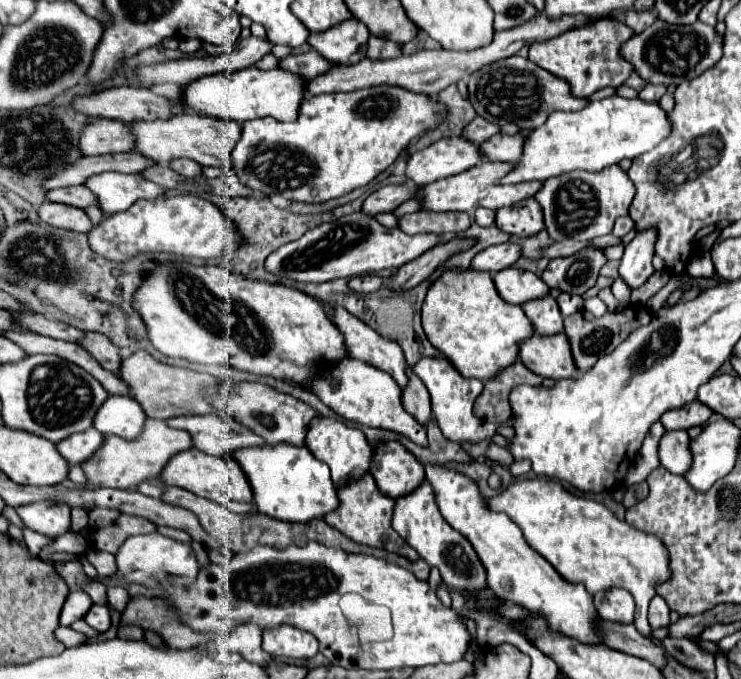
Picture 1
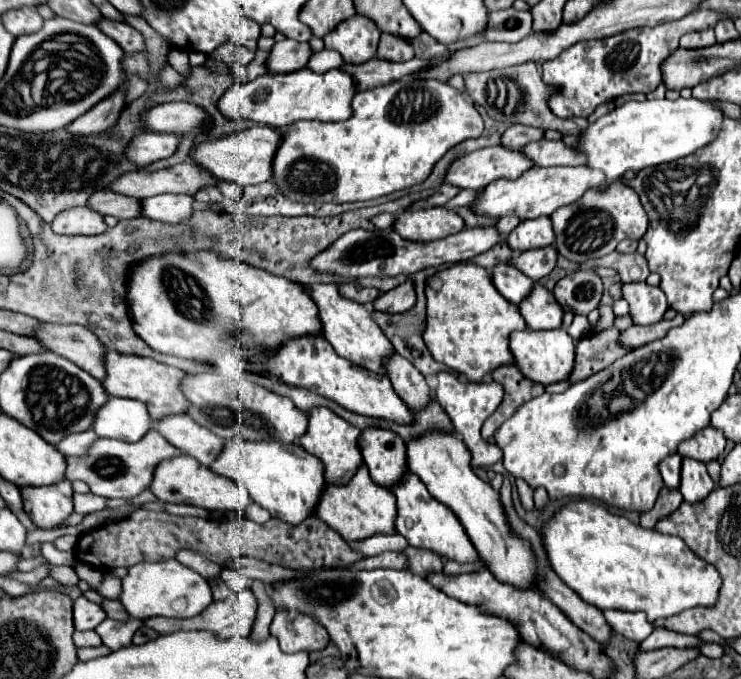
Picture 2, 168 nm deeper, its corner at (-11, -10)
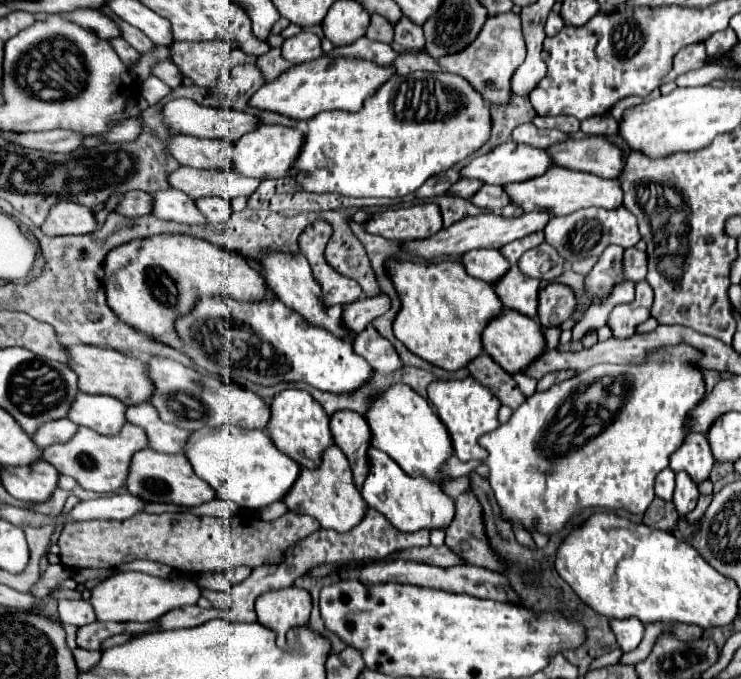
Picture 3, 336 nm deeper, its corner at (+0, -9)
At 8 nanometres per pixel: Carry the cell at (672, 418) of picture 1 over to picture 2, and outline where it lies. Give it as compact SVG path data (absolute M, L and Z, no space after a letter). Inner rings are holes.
M707 427L707 431L699 431L691 443L681 443L679 445L679 455L681 457L691 457L701 463L715 461L723 455L725 451L725 439L721 431L715 431L713 427Z

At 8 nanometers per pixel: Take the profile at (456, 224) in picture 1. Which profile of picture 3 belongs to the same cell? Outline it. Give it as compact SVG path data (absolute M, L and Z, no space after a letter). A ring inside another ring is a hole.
M420 204L412 208L384 210L370 216L366 230L390 240L420 240L430 238L442 228L442 214L438 204Z

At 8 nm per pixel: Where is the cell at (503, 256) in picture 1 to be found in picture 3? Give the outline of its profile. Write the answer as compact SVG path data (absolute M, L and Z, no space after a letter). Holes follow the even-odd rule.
M542 242L540 246L526 250L522 254L518 268L522 270L522 274L526 274L530 278L552 282L556 276L560 276L562 268L564 268L564 260L558 256L558 252L550 244Z

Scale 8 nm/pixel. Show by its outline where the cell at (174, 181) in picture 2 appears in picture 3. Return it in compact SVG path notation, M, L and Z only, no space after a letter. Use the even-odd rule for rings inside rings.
M180 166L172 174L168 174L168 184L176 190L186 192L192 200L202 196L220 196L232 200L236 196L250 196L260 184L260 180L246 178L234 172Z

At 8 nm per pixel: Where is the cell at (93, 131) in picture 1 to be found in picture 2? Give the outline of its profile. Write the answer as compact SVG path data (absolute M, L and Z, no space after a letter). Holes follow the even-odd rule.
M145 131L131 141L131 145L127 149L127 157L131 157L133 163L137 163L139 167L147 167L153 161L175 155L179 143L181 143L179 135Z

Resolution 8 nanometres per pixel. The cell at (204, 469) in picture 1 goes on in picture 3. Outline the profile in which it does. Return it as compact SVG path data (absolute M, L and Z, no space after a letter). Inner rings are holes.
M152 448L140 450L132 458L130 474L126 480L126 488L132 496L138 496L144 502L166 502L166 504L178 504L178 506L200 506L204 502L210 502L216 498L216 490L212 490L204 480L196 478L192 464L184 454L160 454Z

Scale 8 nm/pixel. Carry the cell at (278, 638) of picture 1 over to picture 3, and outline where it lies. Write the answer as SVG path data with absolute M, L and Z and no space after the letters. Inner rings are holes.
M294 586L262 594L256 600L258 622L274 630L278 640L282 640L288 630L306 626L310 622L310 610L312 610L310 594Z

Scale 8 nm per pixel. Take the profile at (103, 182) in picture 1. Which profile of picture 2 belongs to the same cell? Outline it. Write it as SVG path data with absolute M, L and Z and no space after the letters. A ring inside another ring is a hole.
M161 193L143 199L143 215L169 225L179 225L193 215L193 203L191 195Z

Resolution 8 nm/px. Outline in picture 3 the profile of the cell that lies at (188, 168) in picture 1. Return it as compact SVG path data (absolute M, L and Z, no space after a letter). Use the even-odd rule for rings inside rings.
M198 198L194 204L206 216L206 220L210 224L226 222L230 218L230 214L232 214L230 202L222 200L222 198Z

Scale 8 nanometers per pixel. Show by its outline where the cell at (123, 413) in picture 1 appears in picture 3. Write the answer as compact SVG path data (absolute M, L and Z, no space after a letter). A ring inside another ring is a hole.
M80 392L68 412L68 418L78 424L96 430L98 434L118 434L126 424L126 406L112 396L90 396Z

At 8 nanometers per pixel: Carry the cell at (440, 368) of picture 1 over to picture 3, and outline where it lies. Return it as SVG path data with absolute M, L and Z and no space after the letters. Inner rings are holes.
M464 378L464 380L434 380L428 384L428 398L436 406L440 420L450 432L452 438L452 448L454 454L462 460L486 460L486 450L478 446L478 438L490 430L496 430L498 424L498 408L500 402L498 398L486 388L480 386L474 378Z

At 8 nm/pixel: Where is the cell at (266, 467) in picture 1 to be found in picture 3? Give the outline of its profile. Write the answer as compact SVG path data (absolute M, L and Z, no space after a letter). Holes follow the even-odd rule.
M220 426L220 428L222 430L216 430L216 432L214 432L214 428L200 428L190 434L190 438L184 446L184 454L190 460L196 476L202 478L204 482L208 482L218 492L220 498L224 498L240 508L262 510L262 508L270 506L272 502L282 500L300 476L298 462L294 462L284 452L280 452L264 430L244 430L244 428L236 428L236 426Z

